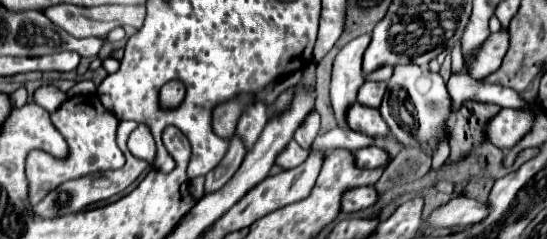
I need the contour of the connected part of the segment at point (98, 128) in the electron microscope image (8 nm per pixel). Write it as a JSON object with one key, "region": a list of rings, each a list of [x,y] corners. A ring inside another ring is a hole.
{"region":[[[78,95],[66,99],[54,113],[54,127],[64,135],[70,155],[66,159],[56,159],[44,151],[30,151],[26,157],[26,179],[28,179],[28,199],[30,205],[36,205],[46,191],[52,191],[56,185],[84,177],[98,171],[120,169],[124,165],[124,155],[116,145],[116,127],[118,119],[102,107],[96,95]],[[58,179],[58,181],[56,181]]]}

